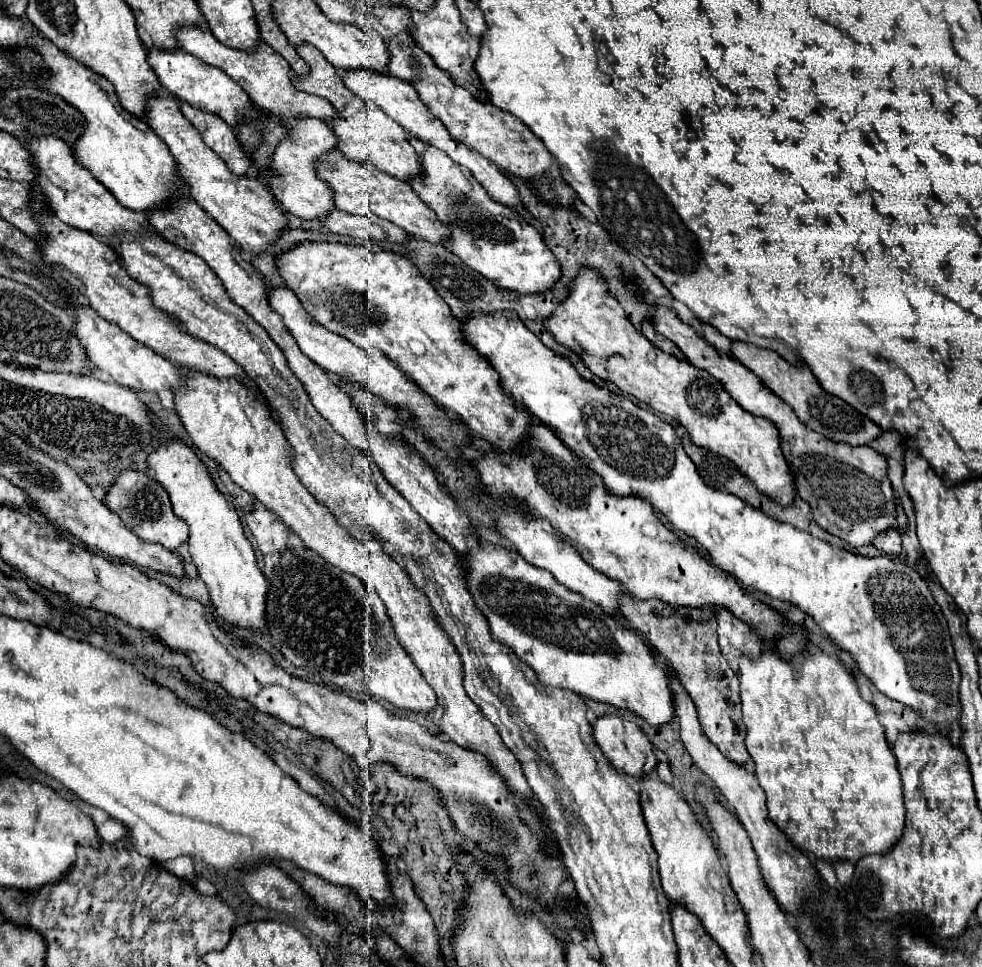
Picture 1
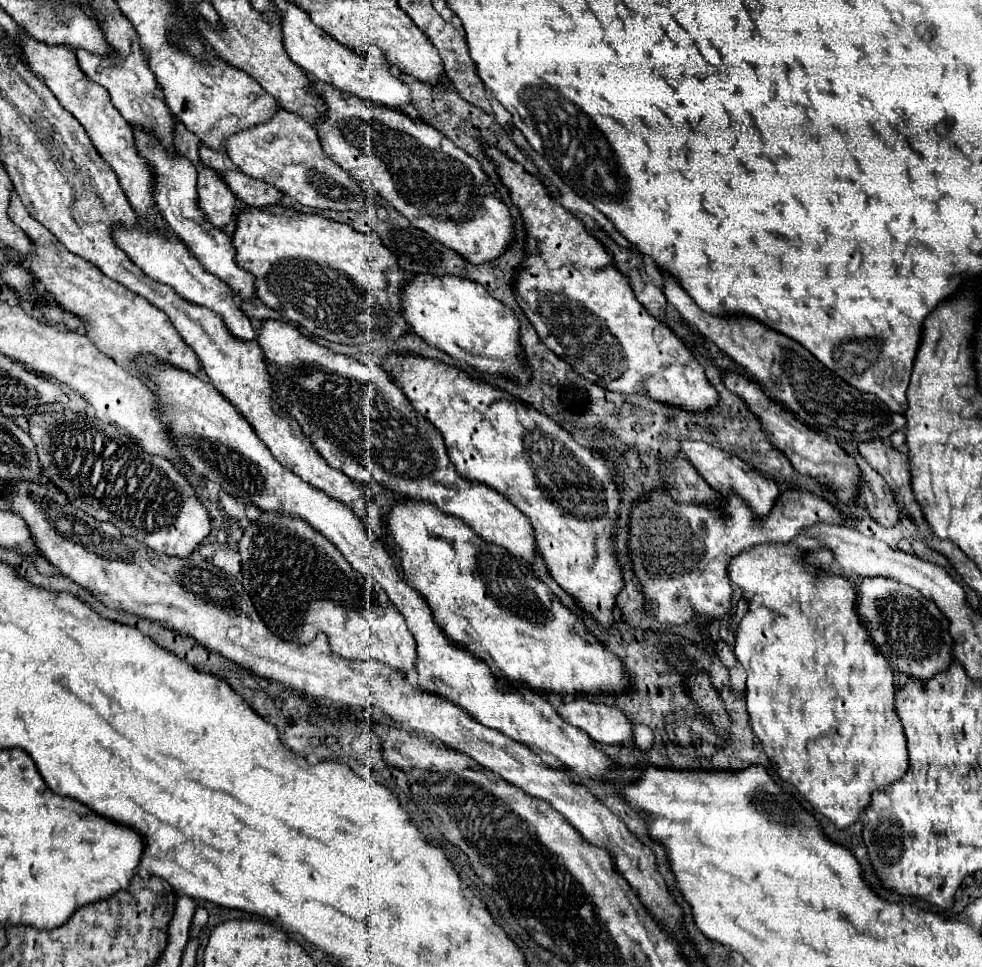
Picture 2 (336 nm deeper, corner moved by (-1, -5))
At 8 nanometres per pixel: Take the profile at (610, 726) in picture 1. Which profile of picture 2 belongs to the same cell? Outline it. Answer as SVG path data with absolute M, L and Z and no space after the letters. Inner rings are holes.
M584 698L570 700L558 708L558 716L586 732L592 740L610 746L620 746L632 738L632 724L624 712L602 702L590 702Z

